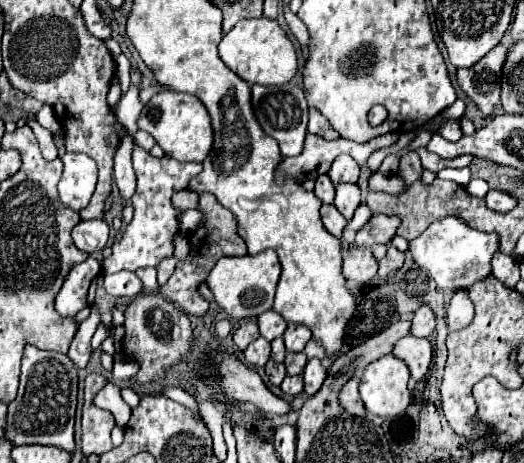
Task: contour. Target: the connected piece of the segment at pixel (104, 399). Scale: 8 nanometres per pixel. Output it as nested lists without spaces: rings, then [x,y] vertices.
[[[106,384],[98,394],[96,394],[96,406],[104,408],[108,412],[112,412],[116,416],[116,424],[118,426],[126,426],[130,420],[130,412],[132,408],[122,400],[120,396],[120,388],[114,384]]]

